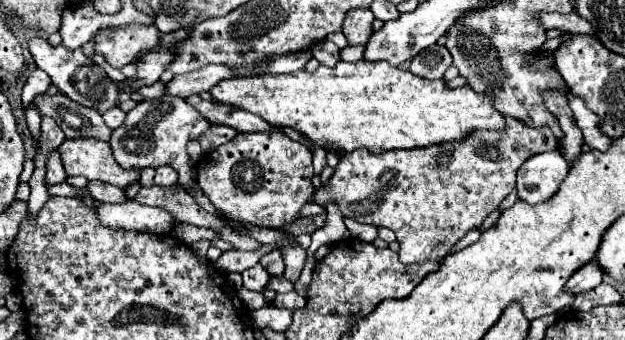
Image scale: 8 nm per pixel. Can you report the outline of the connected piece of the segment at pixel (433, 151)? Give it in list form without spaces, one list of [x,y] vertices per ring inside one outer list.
[[[504,115],[506,119],[506,129],[502,131],[472,131],[468,137],[460,139],[460,141],[452,141],[452,143],[434,143],[434,145],[428,145],[428,147],[414,147],[414,149],[400,149],[400,151],[382,151],[382,153],[370,153],[370,151],[364,151],[364,149],[356,149],[352,151],[352,155],[342,155],[338,167],[334,169],[334,175],[326,181],[326,185],[320,185],[318,189],[314,189],[312,193],[312,201],[326,207],[328,203],[336,203],[342,217],[350,217],[358,223],[370,223],[370,225],[376,225],[376,227],[388,227],[396,233],[396,239],[400,243],[400,261],[402,263],[420,263],[424,259],[444,259],[448,255],[448,251],[454,247],[456,241],[460,241],[470,229],[478,229],[484,219],[494,211],[498,209],[498,205],[508,197],[508,193],[516,187],[516,171],[518,167],[532,155],[538,155],[538,153],[544,153],[544,151],[554,151],[558,149],[558,139],[552,135],[552,131],[544,125],[540,129],[534,129],[510,115]]]

